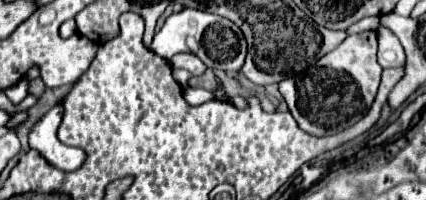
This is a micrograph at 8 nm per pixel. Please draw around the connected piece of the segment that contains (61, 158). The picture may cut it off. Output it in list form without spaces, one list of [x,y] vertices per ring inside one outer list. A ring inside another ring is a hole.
[[[62,106],[50,108],[30,130],[28,142],[30,148],[38,150],[54,167],[70,172],[80,168],[86,154],[80,148],[64,145],[57,136],[58,126],[62,120]]]

